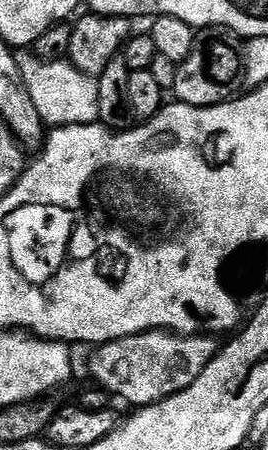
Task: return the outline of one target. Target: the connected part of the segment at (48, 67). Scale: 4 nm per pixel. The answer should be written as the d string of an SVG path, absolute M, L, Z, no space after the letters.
M32 52L22 53L17 63L23 72L27 92L31 92L35 108L39 108L39 116L43 116L46 127L92 126L98 121L99 92L97 78L94 75L77 70L68 60L44 62Z

